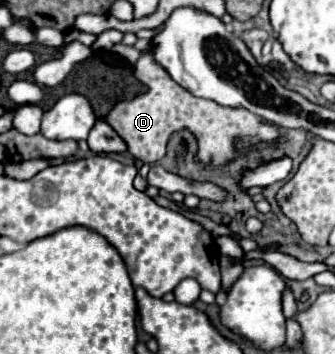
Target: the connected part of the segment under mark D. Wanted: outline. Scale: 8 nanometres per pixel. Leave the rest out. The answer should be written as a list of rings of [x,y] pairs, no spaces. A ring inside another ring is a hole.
[[[142,55],[133,65],[135,77],[147,87],[144,95],[138,95],[129,101],[120,101],[105,116],[105,121],[128,143],[128,151],[142,163],[156,163],[166,153],[166,143],[170,133],[184,127],[192,129],[200,141],[198,159],[204,163],[222,165],[234,159],[238,153],[246,151],[248,145],[258,141],[274,143],[278,131],[272,125],[262,123],[262,119],[244,107],[224,107],[216,101],[194,97],[188,89],[180,87],[164,67],[156,65],[150,55]]]

